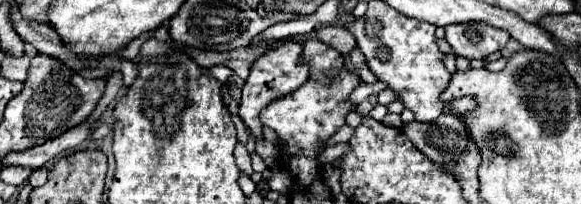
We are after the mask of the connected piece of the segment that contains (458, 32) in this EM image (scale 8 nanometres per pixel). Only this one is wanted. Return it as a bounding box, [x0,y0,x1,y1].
[445,23,509,59]

